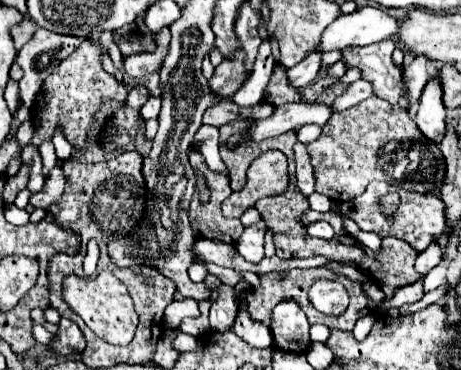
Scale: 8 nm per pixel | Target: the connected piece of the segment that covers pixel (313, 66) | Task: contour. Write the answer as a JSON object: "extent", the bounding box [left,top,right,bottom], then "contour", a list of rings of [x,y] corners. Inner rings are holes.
{"extent":[287,52,321,88],"contour":[[[309,52],[297,66],[287,68],[287,80],[291,82],[291,86],[303,88],[315,80],[315,76],[319,72],[319,64],[321,64],[321,54]]]}

